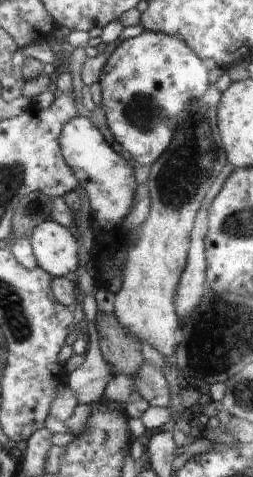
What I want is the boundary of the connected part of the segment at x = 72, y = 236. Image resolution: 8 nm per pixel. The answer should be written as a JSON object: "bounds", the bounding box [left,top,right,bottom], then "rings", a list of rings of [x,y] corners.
{"bounds":[31,218,81,278],"rings":[[[54,218],[44,222],[35,229],[31,239],[40,267],[50,272],[55,278],[69,276],[71,272],[77,272],[81,266],[81,243],[79,243],[75,230],[59,224]]]}

